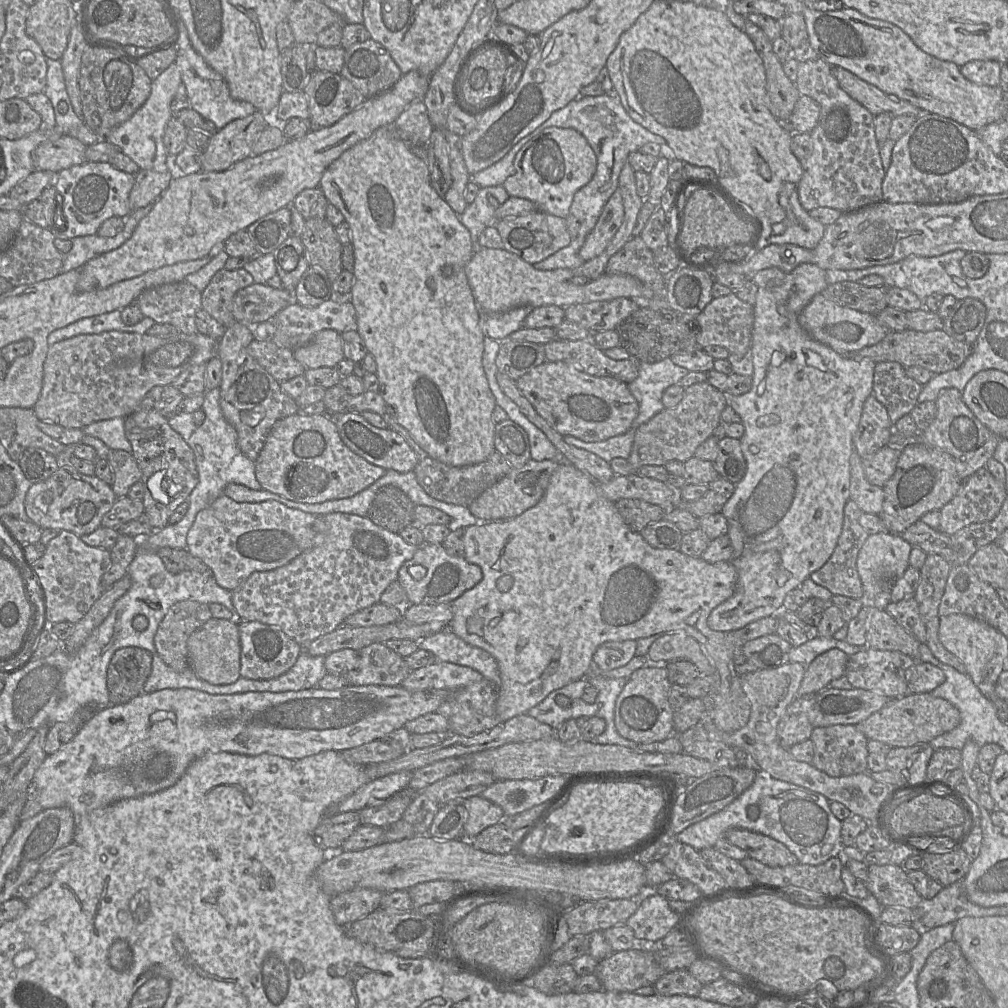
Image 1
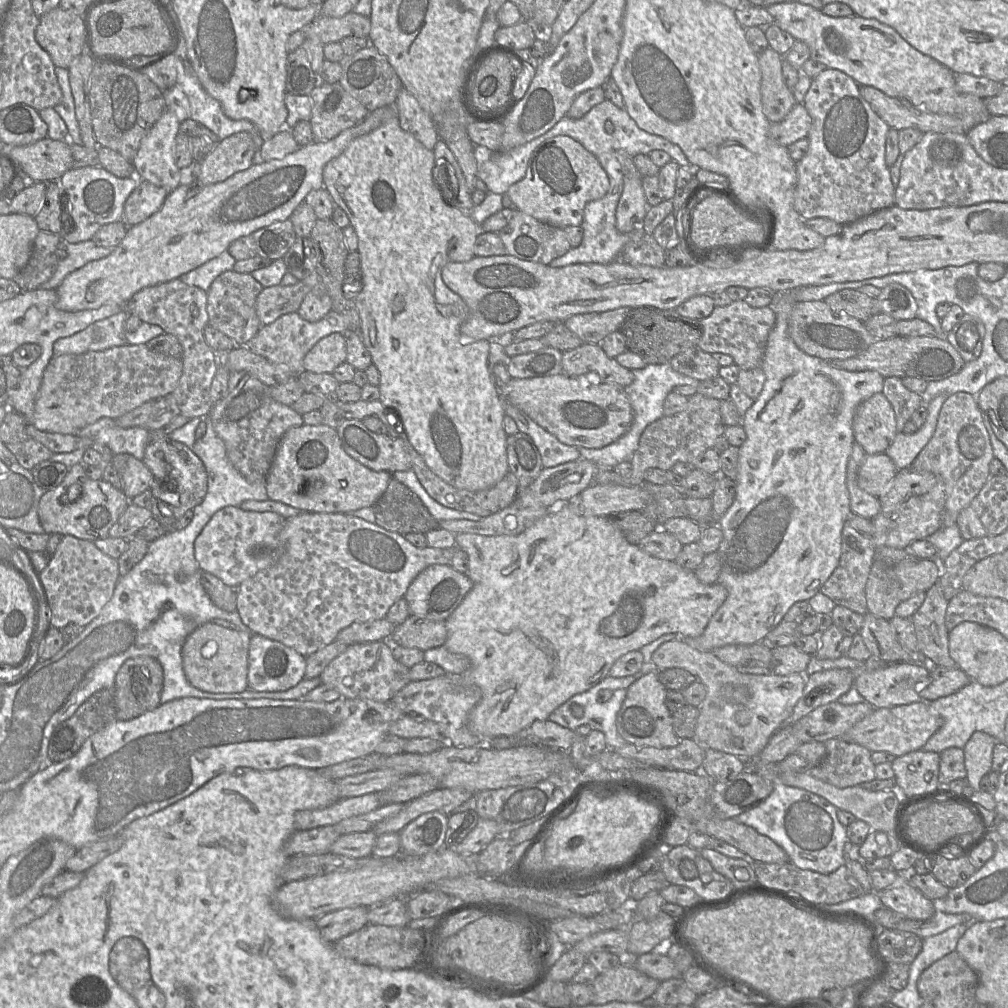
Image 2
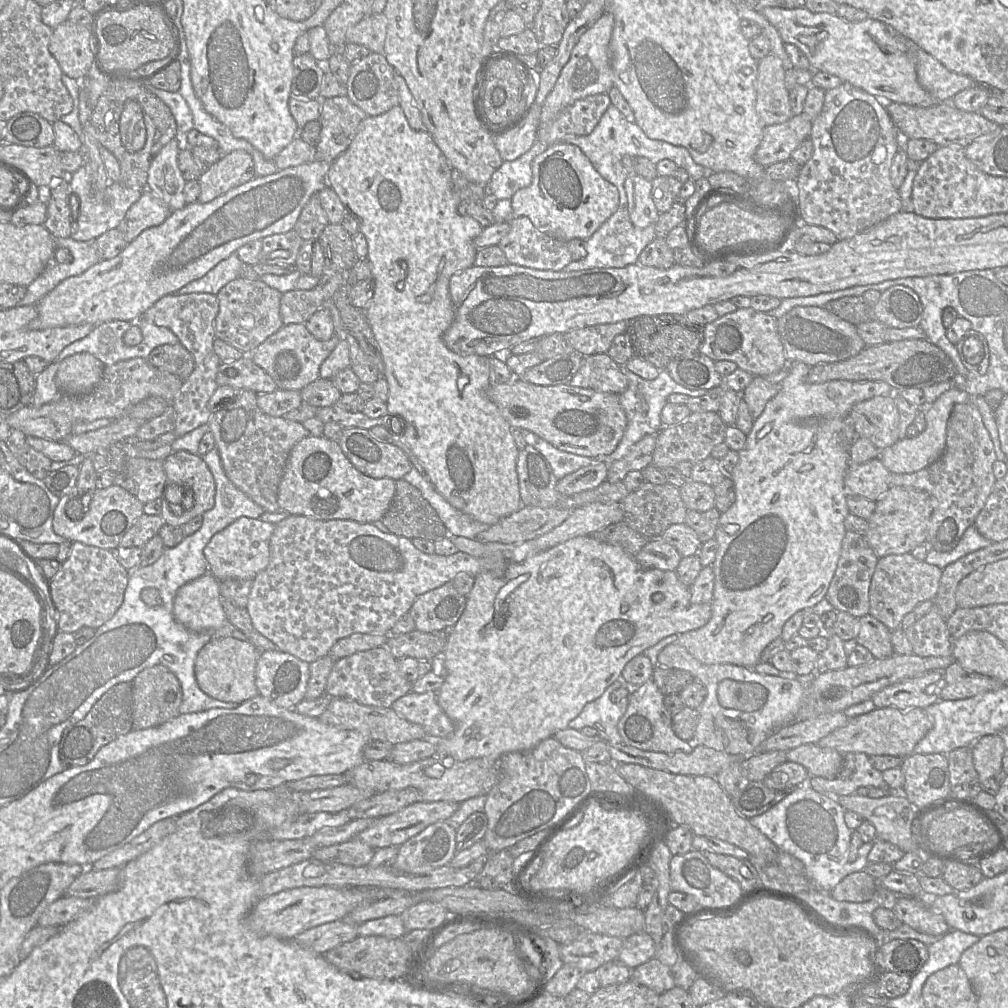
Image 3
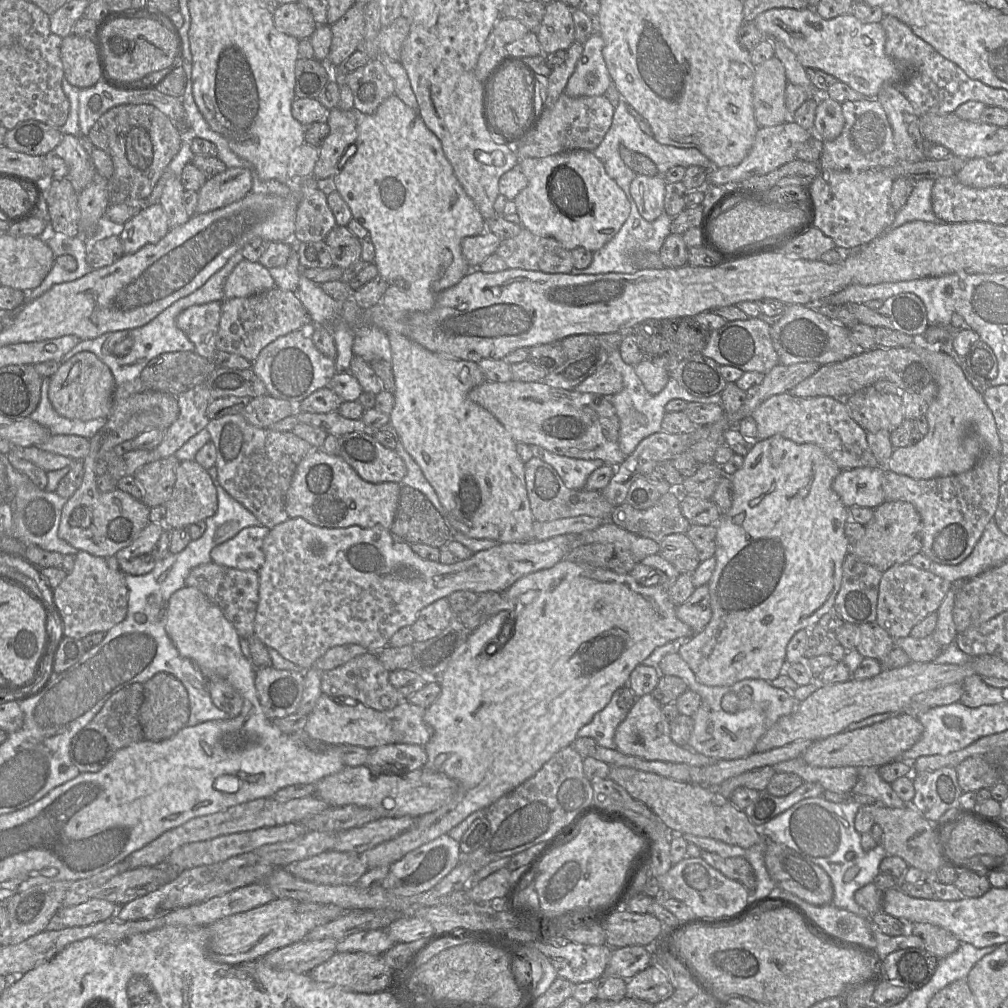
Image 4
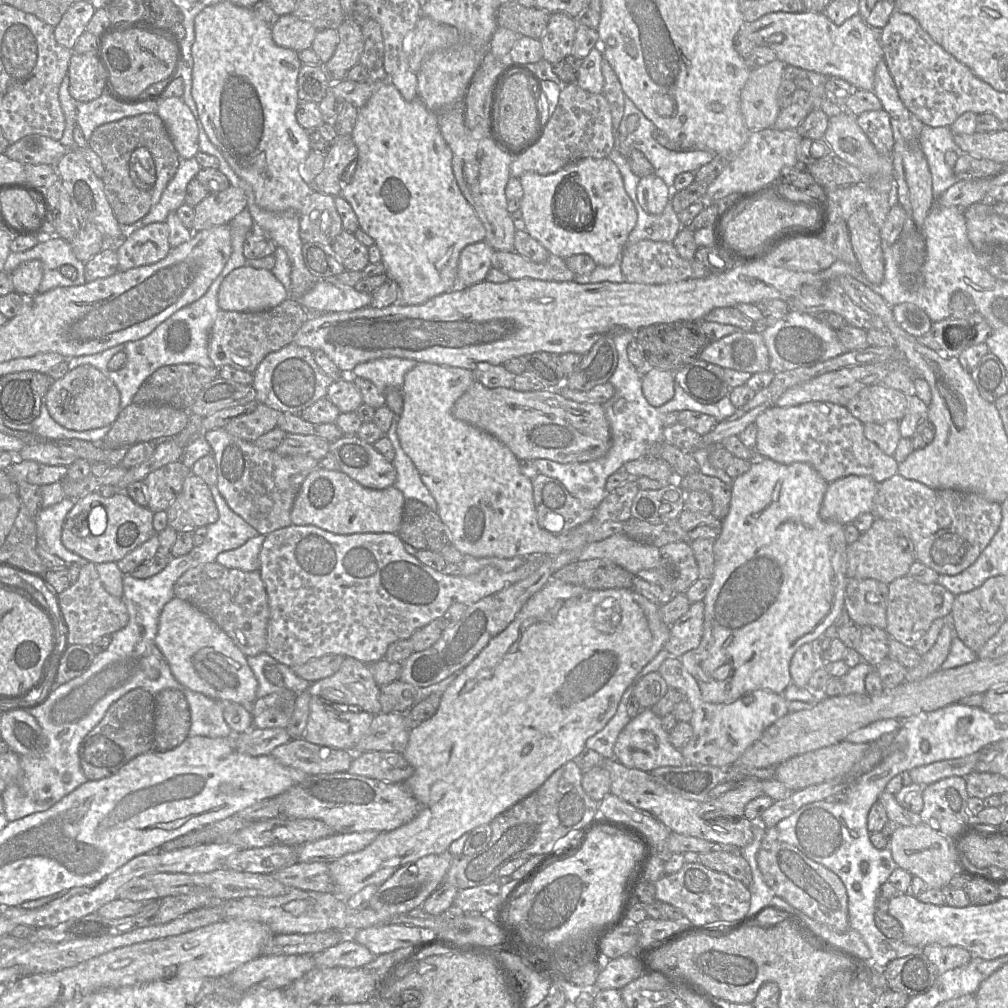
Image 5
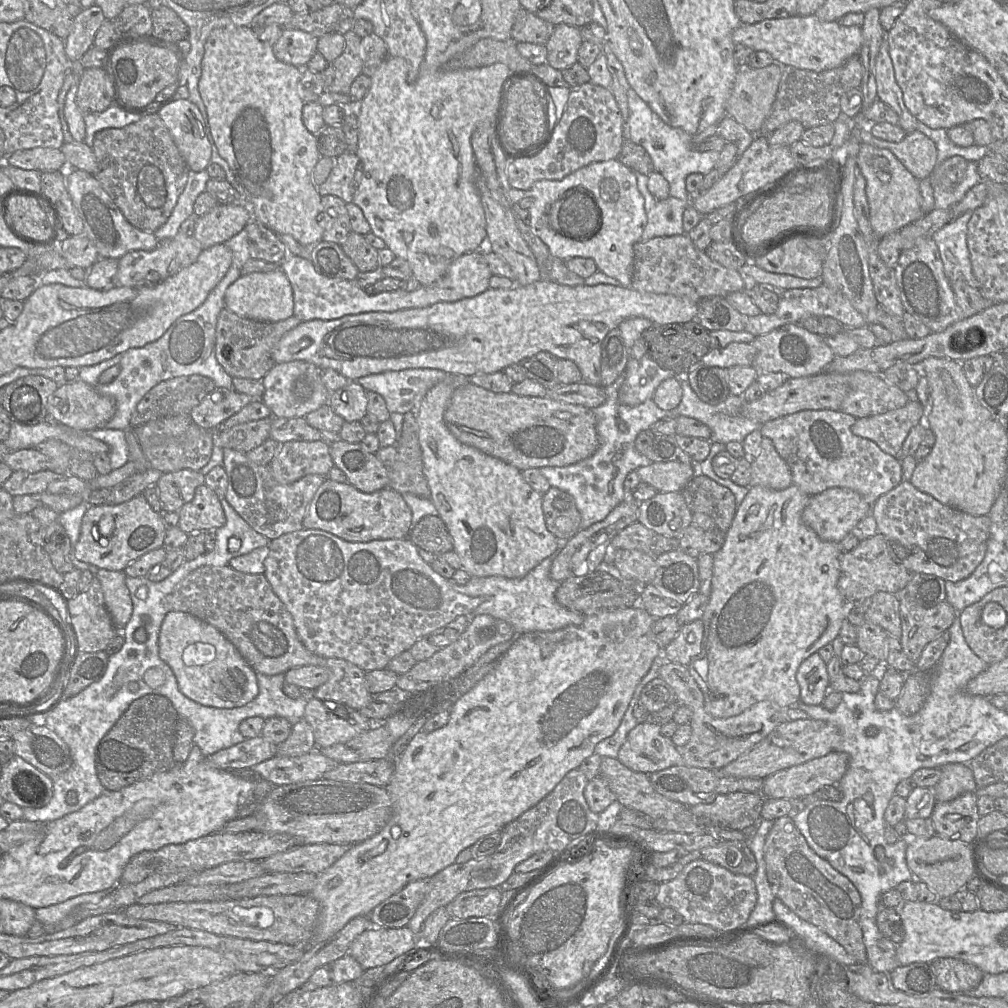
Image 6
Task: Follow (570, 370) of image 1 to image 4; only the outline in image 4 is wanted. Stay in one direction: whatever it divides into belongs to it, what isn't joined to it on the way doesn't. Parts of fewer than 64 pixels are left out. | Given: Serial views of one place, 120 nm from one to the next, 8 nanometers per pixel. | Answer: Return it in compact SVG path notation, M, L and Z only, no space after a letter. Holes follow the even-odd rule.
M487 382L471 389L468 398L488 410L514 441L538 445L571 458L600 459L616 468L625 456L619 448L620 420L610 398L554 388L542 382Z

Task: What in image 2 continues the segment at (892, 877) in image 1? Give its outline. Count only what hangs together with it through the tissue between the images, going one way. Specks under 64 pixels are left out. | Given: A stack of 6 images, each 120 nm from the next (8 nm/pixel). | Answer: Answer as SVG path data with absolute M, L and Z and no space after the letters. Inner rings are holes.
M899 874L889 888L876 892L883 906L907 919L925 921L935 913L934 902L908 882L907 874Z

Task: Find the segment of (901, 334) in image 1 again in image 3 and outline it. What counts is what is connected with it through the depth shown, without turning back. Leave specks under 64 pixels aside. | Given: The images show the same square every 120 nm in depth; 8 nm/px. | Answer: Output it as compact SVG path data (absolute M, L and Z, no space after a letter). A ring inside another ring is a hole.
M927 338L906 339L866 346L857 355L845 360L820 363L811 367L807 376L809 383L824 383L832 380L884 381L894 389L924 389L939 382L951 380L957 371L951 358Z

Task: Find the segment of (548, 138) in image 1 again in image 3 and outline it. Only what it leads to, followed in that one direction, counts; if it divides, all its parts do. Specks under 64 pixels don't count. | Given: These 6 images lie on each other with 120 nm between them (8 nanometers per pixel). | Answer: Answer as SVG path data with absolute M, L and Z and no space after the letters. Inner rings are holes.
M560 142L549 146L532 162L532 182L518 190L511 198L512 215L527 217L541 232L569 242L572 239L587 241L618 209L619 192L594 168L589 158L576 145Z

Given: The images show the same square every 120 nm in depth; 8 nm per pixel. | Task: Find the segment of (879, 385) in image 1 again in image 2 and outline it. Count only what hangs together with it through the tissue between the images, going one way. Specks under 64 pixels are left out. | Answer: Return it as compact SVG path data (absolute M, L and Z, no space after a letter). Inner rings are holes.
M899 377L884 378L881 392L893 407L896 431L901 433L912 414L923 405L921 395L907 389Z

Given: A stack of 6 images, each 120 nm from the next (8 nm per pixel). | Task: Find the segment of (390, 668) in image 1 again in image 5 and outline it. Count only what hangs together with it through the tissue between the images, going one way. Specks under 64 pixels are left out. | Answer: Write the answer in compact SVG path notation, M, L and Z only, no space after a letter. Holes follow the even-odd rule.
M345 657L340 669L334 675L311 683L308 691L312 696L329 703L357 706L374 716L381 713L381 687L376 683L369 665L352 657Z

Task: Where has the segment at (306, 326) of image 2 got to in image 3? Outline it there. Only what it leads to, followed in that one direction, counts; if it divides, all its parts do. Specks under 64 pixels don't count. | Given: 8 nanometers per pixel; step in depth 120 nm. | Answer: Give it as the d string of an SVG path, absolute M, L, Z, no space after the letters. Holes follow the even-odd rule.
M304 323L284 325L268 337L251 354L252 360L270 375L278 389L301 391L320 378L320 367L335 349L340 338L335 333L327 341L316 339Z

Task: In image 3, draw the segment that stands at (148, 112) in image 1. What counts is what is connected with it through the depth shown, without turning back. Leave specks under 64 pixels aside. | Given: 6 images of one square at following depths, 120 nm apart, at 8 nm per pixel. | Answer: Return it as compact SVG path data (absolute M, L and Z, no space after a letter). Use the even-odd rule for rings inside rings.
M182 136L169 141L153 158L148 170L147 189L156 194L171 211L185 205L185 179L178 167L177 156L182 148Z

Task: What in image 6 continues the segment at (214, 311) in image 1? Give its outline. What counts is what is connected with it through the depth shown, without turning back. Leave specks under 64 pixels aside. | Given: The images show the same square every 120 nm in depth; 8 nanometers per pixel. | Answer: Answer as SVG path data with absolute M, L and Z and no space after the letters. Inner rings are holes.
M223 308L217 319L215 356L231 377L262 380L275 365L273 349L280 339L302 321L295 315L278 322L262 322L241 317Z

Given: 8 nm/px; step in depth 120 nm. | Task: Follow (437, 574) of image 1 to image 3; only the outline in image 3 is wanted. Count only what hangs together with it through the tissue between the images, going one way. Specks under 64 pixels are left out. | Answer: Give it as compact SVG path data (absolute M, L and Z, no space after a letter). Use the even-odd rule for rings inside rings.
M452 582L418 596L410 609L415 629L422 632L449 631L462 615L466 600Z

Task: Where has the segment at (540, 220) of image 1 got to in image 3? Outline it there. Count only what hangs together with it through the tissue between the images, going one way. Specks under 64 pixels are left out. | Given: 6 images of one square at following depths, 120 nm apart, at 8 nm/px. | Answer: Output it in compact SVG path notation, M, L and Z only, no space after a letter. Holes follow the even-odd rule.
M527 217L510 219L510 230L498 245L508 263L562 271L572 261L568 244L539 231Z

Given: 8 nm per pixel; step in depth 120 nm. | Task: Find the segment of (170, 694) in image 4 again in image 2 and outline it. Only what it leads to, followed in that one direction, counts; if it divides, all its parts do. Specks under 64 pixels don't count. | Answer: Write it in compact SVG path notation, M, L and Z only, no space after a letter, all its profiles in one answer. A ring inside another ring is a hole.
M150 656L130 658L118 670L114 688L117 719L136 718L162 704L163 668Z

